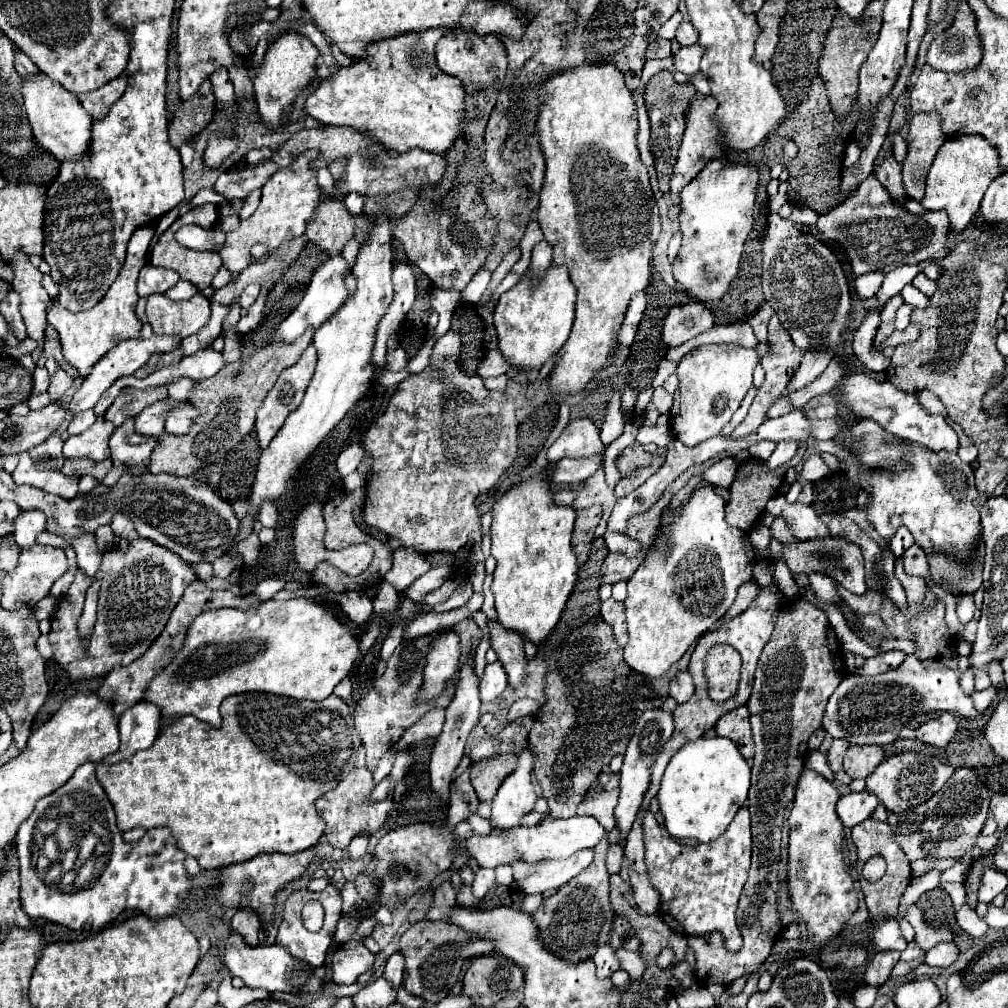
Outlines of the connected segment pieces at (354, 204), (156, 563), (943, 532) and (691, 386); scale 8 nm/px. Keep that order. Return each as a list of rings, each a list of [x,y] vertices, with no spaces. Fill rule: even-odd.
[[[347,193],[345,195],[345,207],[351,213],[361,213],[363,211],[363,197],[359,193]]]
[[[133,539],[125,551],[115,547],[103,551],[103,561],[93,577],[77,569],[67,595],[59,601],[59,609],[51,617],[49,641],[53,645],[55,661],[69,673],[73,681],[107,675],[115,665],[129,665],[159,637],[185,587],[195,579],[197,575],[191,563],[183,561],[173,551],[157,545],[151,539]],[[95,579],[101,581],[97,623],[89,641],[85,643],[77,631],[77,621],[83,613],[85,593]]]
[[[901,441],[899,451],[903,453],[903,471],[875,467],[869,473],[869,501],[865,507],[869,523],[885,543],[901,525],[906,525],[915,543],[926,553],[949,553],[967,565],[981,535],[979,509],[987,499],[975,489],[973,467],[963,463],[957,453],[927,451],[927,447],[911,441]]]
[[[735,343],[701,345],[693,355],[681,359],[677,367],[679,389],[675,391],[675,403],[671,407],[671,429],[675,439],[687,447],[695,447],[701,441],[719,435],[751,387],[751,375],[757,363],[759,357],[753,349]]]

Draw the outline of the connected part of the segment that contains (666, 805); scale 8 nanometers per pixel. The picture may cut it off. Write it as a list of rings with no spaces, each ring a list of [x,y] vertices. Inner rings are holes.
[[[701,737],[685,743],[685,747],[671,757],[657,793],[667,831],[677,839],[697,839],[699,843],[715,841],[745,803],[749,777],[751,769],[731,739]]]

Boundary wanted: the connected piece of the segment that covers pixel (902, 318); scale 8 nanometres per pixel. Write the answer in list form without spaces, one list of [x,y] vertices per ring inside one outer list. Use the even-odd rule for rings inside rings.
[[[906,303],[902,304],[897,311],[897,319],[895,319],[895,329],[903,331],[910,324],[912,307]]]

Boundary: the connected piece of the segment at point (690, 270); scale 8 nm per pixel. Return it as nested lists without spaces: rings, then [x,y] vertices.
[[[713,161],[681,191],[679,229],[683,243],[673,261],[673,277],[685,287],[695,303],[707,307],[709,303],[719,301],[737,275],[743,243],[753,227],[757,181],[759,175],[751,165],[721,165]]]

